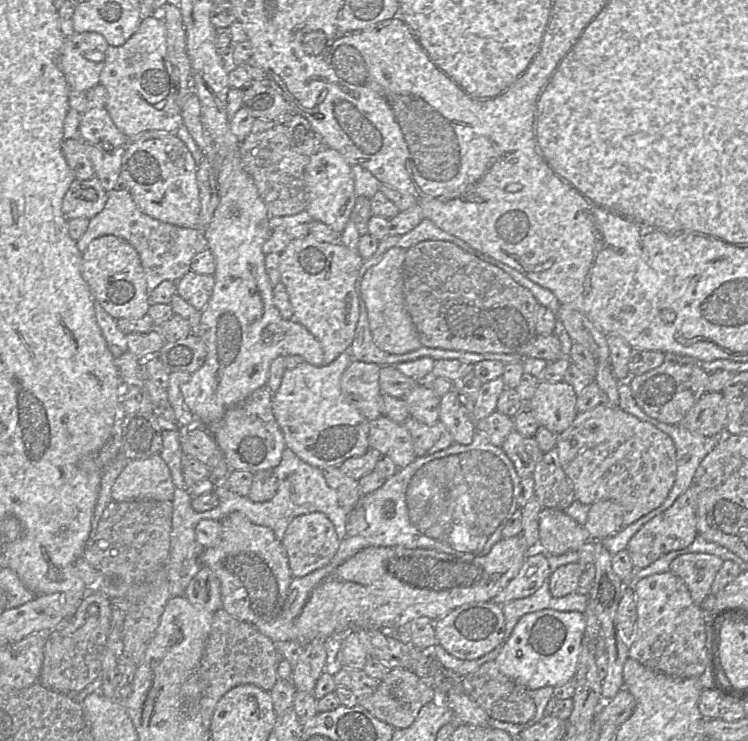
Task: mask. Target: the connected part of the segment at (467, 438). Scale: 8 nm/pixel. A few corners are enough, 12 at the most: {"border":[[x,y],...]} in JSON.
{"border":[[456,390],[441,397],[439,420],[454,443],[468,445],[475,421]]}

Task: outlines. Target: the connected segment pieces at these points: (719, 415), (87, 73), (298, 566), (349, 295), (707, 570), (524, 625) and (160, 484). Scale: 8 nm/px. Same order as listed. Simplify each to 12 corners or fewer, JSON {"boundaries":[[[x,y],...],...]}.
{"boundaries":[[[721,392],[705,393],[678,424],[699,435],[725,431]],[[97,32],[66,36],[57,63],[70,90],[99,84],[109,44]],[[324,513],[295,517],[281,542],[293,577],[327,565],[341,540]],[[307,235],[280,253],[294,319],[325,364],[350,351],[364,259]],[[707,553],[675,558],[670,571],[701,605],[723,560]],[[525,614],[495,661],[528,690],[575,677],[585,614]],[[160,454],[129,460],[111,494],[173,501],[169,466]]]}

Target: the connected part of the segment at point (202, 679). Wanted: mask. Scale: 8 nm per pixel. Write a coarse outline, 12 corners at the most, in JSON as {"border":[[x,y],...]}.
{"border":[[216,611],[197,670],[203,724],[235,686],[270,692],[281,658],[255,625]]}

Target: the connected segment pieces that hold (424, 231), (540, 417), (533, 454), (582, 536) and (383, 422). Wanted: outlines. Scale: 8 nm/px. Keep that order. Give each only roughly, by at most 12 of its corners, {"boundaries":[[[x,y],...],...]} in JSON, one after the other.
{"boundaries":[[[427,218],[406,234],[379,240],[374,257],[393,247],[409,249],[426,240],[449,241],[486,262],[497,260],[441,230]],[[539,382],[525,408],[560,434],[578,414],[573,387]],[[515,430],[501,448],[521,479],[545,454],[534,437]],[[543,508],[539,545],[546,554],[580,550],[592,541],[564,511]],[[369,423],[369,444],[403,468],[417,455],[403,423]]]}

